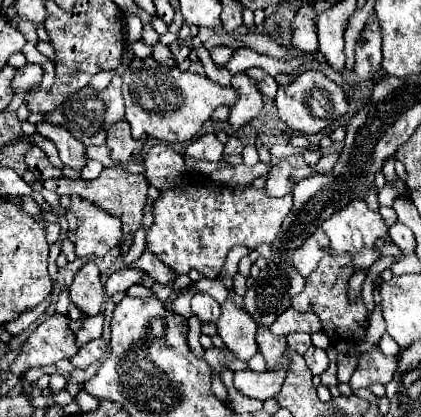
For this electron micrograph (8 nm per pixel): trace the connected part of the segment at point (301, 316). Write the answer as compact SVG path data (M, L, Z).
M293 308L285 310L283 316L279 316L271 326L269 330L273 334L283 334L287 336L289 332L307 332L307 334L313 334L313 332L319 332L321 330L321 324L319 324L319 318L313 314L313 312L297 312Z

